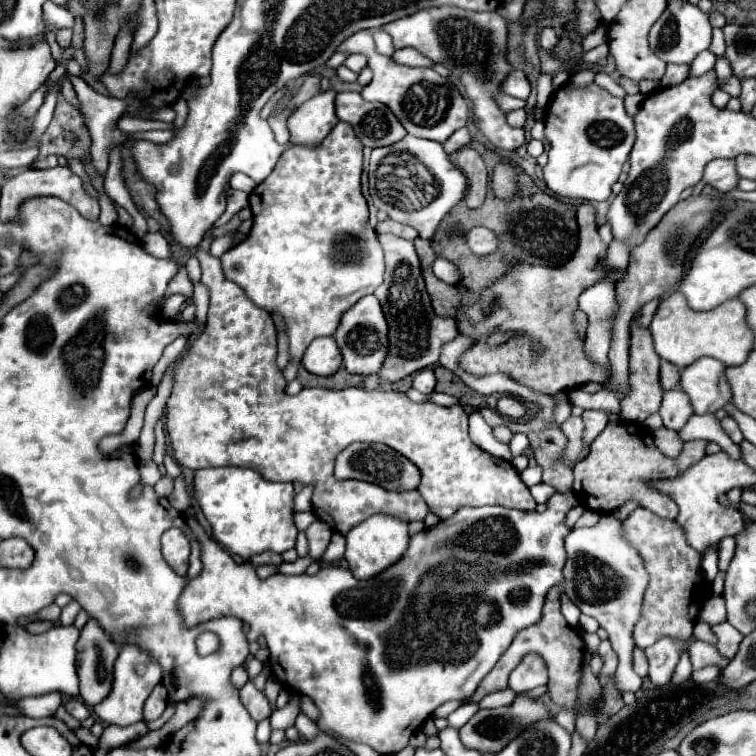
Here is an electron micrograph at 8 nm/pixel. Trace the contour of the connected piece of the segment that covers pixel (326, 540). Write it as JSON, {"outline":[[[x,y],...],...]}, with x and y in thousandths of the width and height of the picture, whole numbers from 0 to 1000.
{"outline":[[[425,689],[425,693],[410,696],[403,705],[407,714],[407,734],[415,739],[423,739],[437,718],[439,700]]]}

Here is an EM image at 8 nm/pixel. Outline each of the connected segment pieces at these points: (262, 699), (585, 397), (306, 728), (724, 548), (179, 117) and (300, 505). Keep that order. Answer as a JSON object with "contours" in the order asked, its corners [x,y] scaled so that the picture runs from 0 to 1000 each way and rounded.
{"contours":[[[[328,901],[317,911],[317,925],[336,954],[347,954],[347,951],[357,948],[357,930],[354,930],[352,919],[336,909],[333,901]]],[[[759,515],[757,536],[765,536],[770,541],[799,541],[807,546],[820,546],[820,528],[807,515],[799,515],[791,520],[772,520],[770,515]]],[[[397,943],[394,946],[394,951],[392,951],[392,964],[397,967],[397,972],[402,975],[402,978],[413,978],[423,964],[421,964],[421,959],[415,956],[415,954],[410,954],[402,943]]],[[[960,710],[955,718],[952,718],[952,726],[950,726],[950,753],[952,755],[960,755],[968,734],[971,734],[971,710]]],[[[237,130],[229,139],[228,143],[233,148],[233,157],[230,160],[231,169],[238,169],[246,160],[249,152],[249,140],[242,130]]],[[[407,642],[393,653],[389,659],[389,676],[406,676],[410,675],[413,668],[410,667],[410,655],[414,652],[415,643]]]]}

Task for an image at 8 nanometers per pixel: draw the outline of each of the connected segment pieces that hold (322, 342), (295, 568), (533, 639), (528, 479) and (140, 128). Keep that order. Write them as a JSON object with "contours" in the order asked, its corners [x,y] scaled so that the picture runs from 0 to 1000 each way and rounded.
{"contours":[[[[442,446],[415,448],[399,472],[399,483],[415,496],[442,496],[452,485],[452,470]]],[[[399,737],[399,739],[389,742],[389,745],[373,745],[368,755],[370,755],[370,758],[384,758],[384,761],[386,761],[386,758],[402,758],[413,742],[415,742],[415,739],[410,739],[410,737]]],[[[733,774],[722,790],[722,800],[717,808],[717,819],[714,824],[690,832],[688,837],[683,837],[677,853],[667,861],[667,866],[661,869],[661,874],[653,880],[653,885],[640,896],[640,901],[635,903],[635,909],[630,911],[627,922],[619,925],[622,930],[632,930],[640,919],[651,917],[651,914],[661,914],[672,909],[672,893],[675,888],[685,880],[685,874],[690,874],[698,864],[709,864],[722,874],[725,882],[725,919],[728,925],[741,933],[749,940],[759,940],[765,943],[767,938],[767,922],[765,922],[765,906],[770,901],[770,874],[772,874],[772,845],[765,835],[759,835],[759,829],[754,829],[746,819],[746,813],[741,811],[741,787],[746,784],[743,774]]],[[[698,618],[696,623],[690,623],[690,636],[704,644],[704,642],[712,642],[717,636],[717,620],[714,618]]],[[[161,153],[156,160],[156,171],[164,179],[172,179],[181,175],[212,172],[212,165],[229,165],[228,163],[218,163],[209,159],[177,157],[169,153]]]]}

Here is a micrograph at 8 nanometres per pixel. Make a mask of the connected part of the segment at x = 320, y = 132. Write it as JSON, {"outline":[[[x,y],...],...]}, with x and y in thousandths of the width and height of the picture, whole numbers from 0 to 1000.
{"outline":[[[434,118],[429,123],[415,126],[402,139],[394,139],[381,155],[384,187],[392,192],[421,192],[447,163],[442,147],[444,120]]]}

